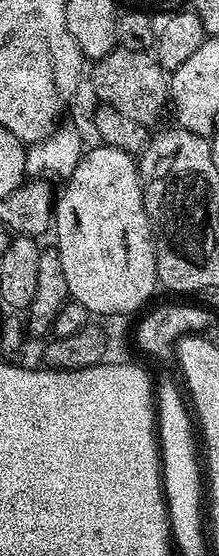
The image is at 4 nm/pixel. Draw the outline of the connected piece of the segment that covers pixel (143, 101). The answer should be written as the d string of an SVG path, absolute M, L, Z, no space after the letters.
M115 47L93 68L94 93L101 104L111 105L120 111L120 115L128 115L128 119L136 119L136 123L147 127L153 127L165 109L167 112L170 105L170 83L167 70L159 65L157 56Z

